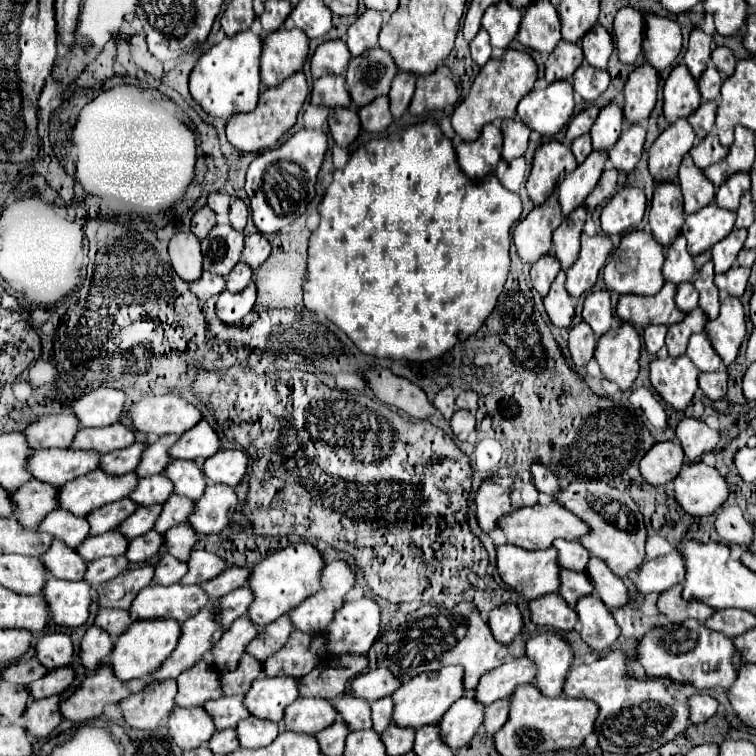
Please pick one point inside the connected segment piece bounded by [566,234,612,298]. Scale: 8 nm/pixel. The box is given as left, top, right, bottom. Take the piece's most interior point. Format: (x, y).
(582, 274)

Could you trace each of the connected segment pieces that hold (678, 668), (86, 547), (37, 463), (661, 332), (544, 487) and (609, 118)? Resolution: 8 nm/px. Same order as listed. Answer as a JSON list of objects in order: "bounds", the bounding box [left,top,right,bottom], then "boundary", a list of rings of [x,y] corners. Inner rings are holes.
[{"bounds":[638,620,742,690],"boundary":[[[686,620],[672,628],[650,630],[640,640],[638,662],[652,678],[670,678],[680,684],[692,684],[698,690],[710,690],[710,688],[728,690],[736,680],[736,668],[740,668],[742,658],[740,654],[736,654],[732,638],[708,630],[702,622]],[[704,664],[708,664],[708,672],[704,672],[702,668]]]},{"bounds":[76,530,128,562],"boundary":[[[110,530],[108,534],[88,536],[76,548],[76,552],[80,552],[86,562],[92,562],[102,556],[118,556],[124,554],[124,550],[128,550],[128,538],[124,538],[124,534],[118,534],[116,530]]]},{"bounds":[28,450,100,486],"boundary":[[[36,450],[30,456],[28,470],[36,480],[64,486],[64,482],[70,482],[78,476],[84,476],[96,468],[100,468],[100,454],[92,450]]]},{"bounds":[644,326,666,354],"boundary":[[[646,326],[644,328],[644,344],[650,354],[656,354],[664,346],[664,336],[666,336],[666,326]]]},{"bounds":[532,464,560,496],"boundary":[[[532,464],[532,476],[534,476],[534,486],[550,496],[556,496],[560,492],[560,482],[554,476],[554,472],[550,472],[546,466],[542,464]]]},{"bounds":[590,100,624,150],"boundary":[[[616,100],[602,106],[600,114],[590,130],[594,150],[608,150],[618,140],[618,136],[622,132],[622,124],[624,124],[624,114]]]}]

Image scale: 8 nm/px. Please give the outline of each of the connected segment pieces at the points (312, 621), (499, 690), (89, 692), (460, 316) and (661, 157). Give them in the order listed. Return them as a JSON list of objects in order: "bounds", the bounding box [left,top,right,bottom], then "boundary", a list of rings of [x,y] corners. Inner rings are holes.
[{"bounds":[290,560,356,632],"boundary":[[[334,560],[322,572],[322,590],[296,606],[290,616],[296,630],[324,632],[336,610],[344,604],[344,596],[356,586],[356,572],[344,562]]]},{"bounds":[474,656,536,704],"boundary":[[[522,656],[484,674],[484,678],[480,678],[478,688],[474,690],[474,698],[482,704],[492,704],[498,698],[508,698],[512,690],[516,690],[516,686],[532,684],[534,678],[536,664],[530,658]]]},{"bounds":[60,664,148,722],"boundary":[[[110,664],[98,666],[96,674],[88,676],[76,692],[66,698],[60,706],[60,712],[64,718],[72,722],[86,722],[100,718],[106,704],[116,704],[124,700],[128,694],[140,692],[148,682],[146,680],[130,680],[124,682],[116,678]]]},{"bounds":[304,116,522,362],"boundary":[[[431,116],[422,124],[414,124],[388,136],[372,138],[360,144],[356,152],[352,152],[348,164],[334,172],[334,180],[320,202],[320,224],[308,240],[308,280],[304,284],[304,306],[310,312],[324,314],[330,322],[334,322],[342,332],[348,334],[348,338],[358,346],[360,352],[376,358],[404,358],[412,362],[426,362],[442,356],[456,342],[466,340],[484,324],[488,314],[494,310],[510,268],[510,228],[522,214],[520,196],[500,186],[494,173],[488,174],[482,181],[476,184],[462,172],[452,140],[444,136],[444,132]]]},{"bounds":[648,118,696,182],"boundary":[[[678,118],[674,124],[670,124],[652,144],[648,156],[648,168],[656,182],[672,182],[678,174],[678,166],[688,154],[696,140],[696,132],[692,132],[692,126],[688,126],[686,118]]]}]

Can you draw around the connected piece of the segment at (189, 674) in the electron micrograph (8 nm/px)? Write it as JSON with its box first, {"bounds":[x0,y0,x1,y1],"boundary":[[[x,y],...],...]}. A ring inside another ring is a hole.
{"bounds":[176,660,222,708],"boundary":[[[204,660],[194,664],[190,670],[184,670],[176,682],[176,704],[182,708],[202,706],[206,700],[216,700],[222,696],[220,674],[214,666],[210,666]]]}

